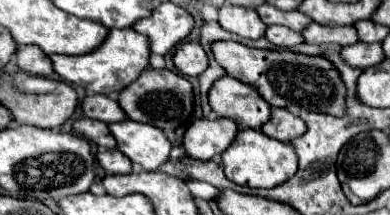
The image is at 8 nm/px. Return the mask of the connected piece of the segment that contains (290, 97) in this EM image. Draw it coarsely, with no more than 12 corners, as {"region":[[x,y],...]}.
{"region":[[215,41],[227,75],[271,107],[341,117],[345,85],[323,57]]}

